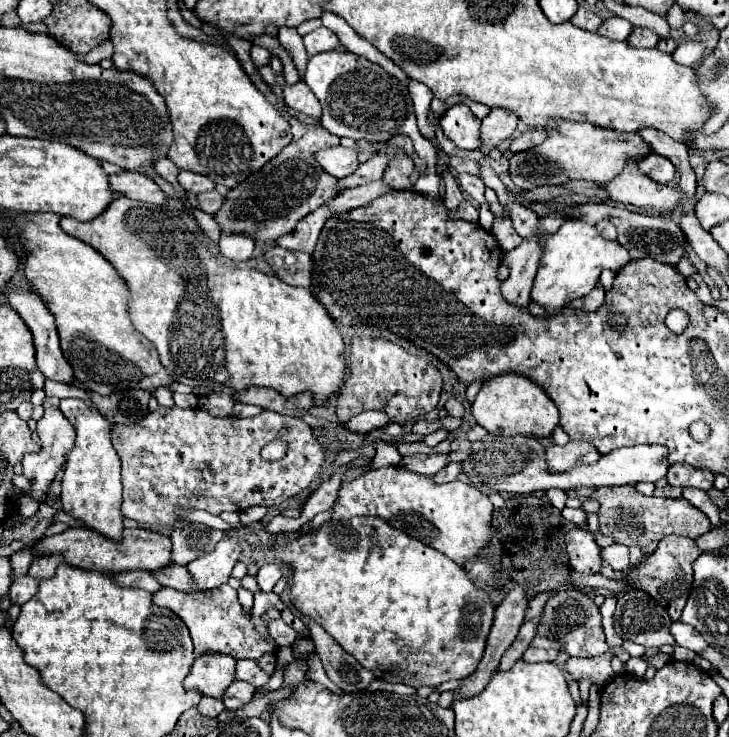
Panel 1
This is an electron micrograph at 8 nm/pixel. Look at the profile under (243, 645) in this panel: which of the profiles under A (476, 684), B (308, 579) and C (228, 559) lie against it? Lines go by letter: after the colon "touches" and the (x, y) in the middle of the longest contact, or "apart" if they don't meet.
A: apart
B: apart
C: touches (217, 586)

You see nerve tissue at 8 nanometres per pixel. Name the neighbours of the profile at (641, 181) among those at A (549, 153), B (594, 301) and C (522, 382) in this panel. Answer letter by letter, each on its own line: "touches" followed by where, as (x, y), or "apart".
A: touches (619, 172)
B: apart
C: apart

